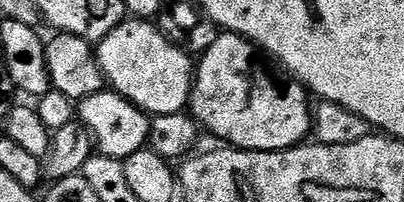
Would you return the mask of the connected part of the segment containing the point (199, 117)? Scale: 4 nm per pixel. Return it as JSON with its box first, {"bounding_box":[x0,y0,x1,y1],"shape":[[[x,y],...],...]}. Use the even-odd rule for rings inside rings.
{"bounding_box":[188,33,314,151],"shape":[[[232,33],[218,34],[217,38],[210,43],[200,56],[199,62],[195,67],[195,78],[193,81],[193,91],[189,94],[188,110],[191,112],[194,120],[199,124],[202,132],[210,131],[217,139],[226,139],[228,146],[242,151],[286,151],[288,147],[300,147],[310,138],[313,129],[314,108],[309,107],[310,92],[303,86],[298,79],[293,78],[276,59],[265,54],[257,44],[252,43],[250,39],[244,39],[242,35]]]}

